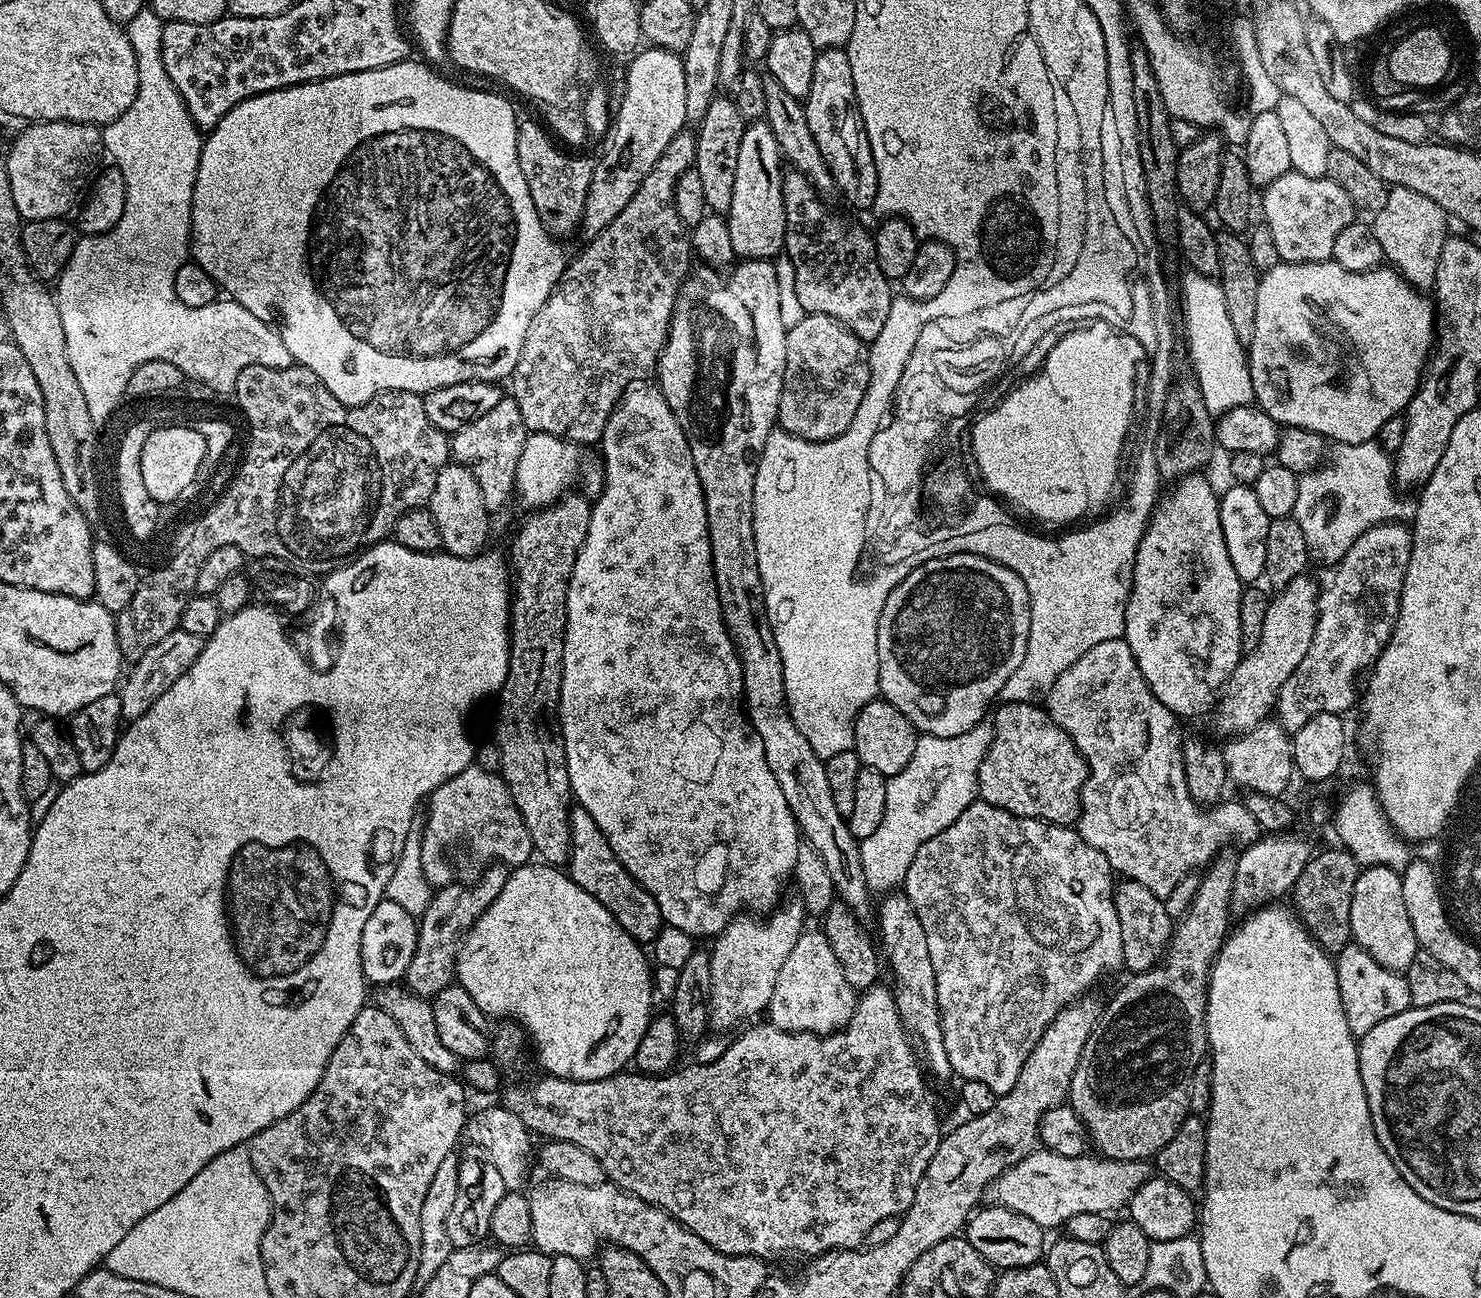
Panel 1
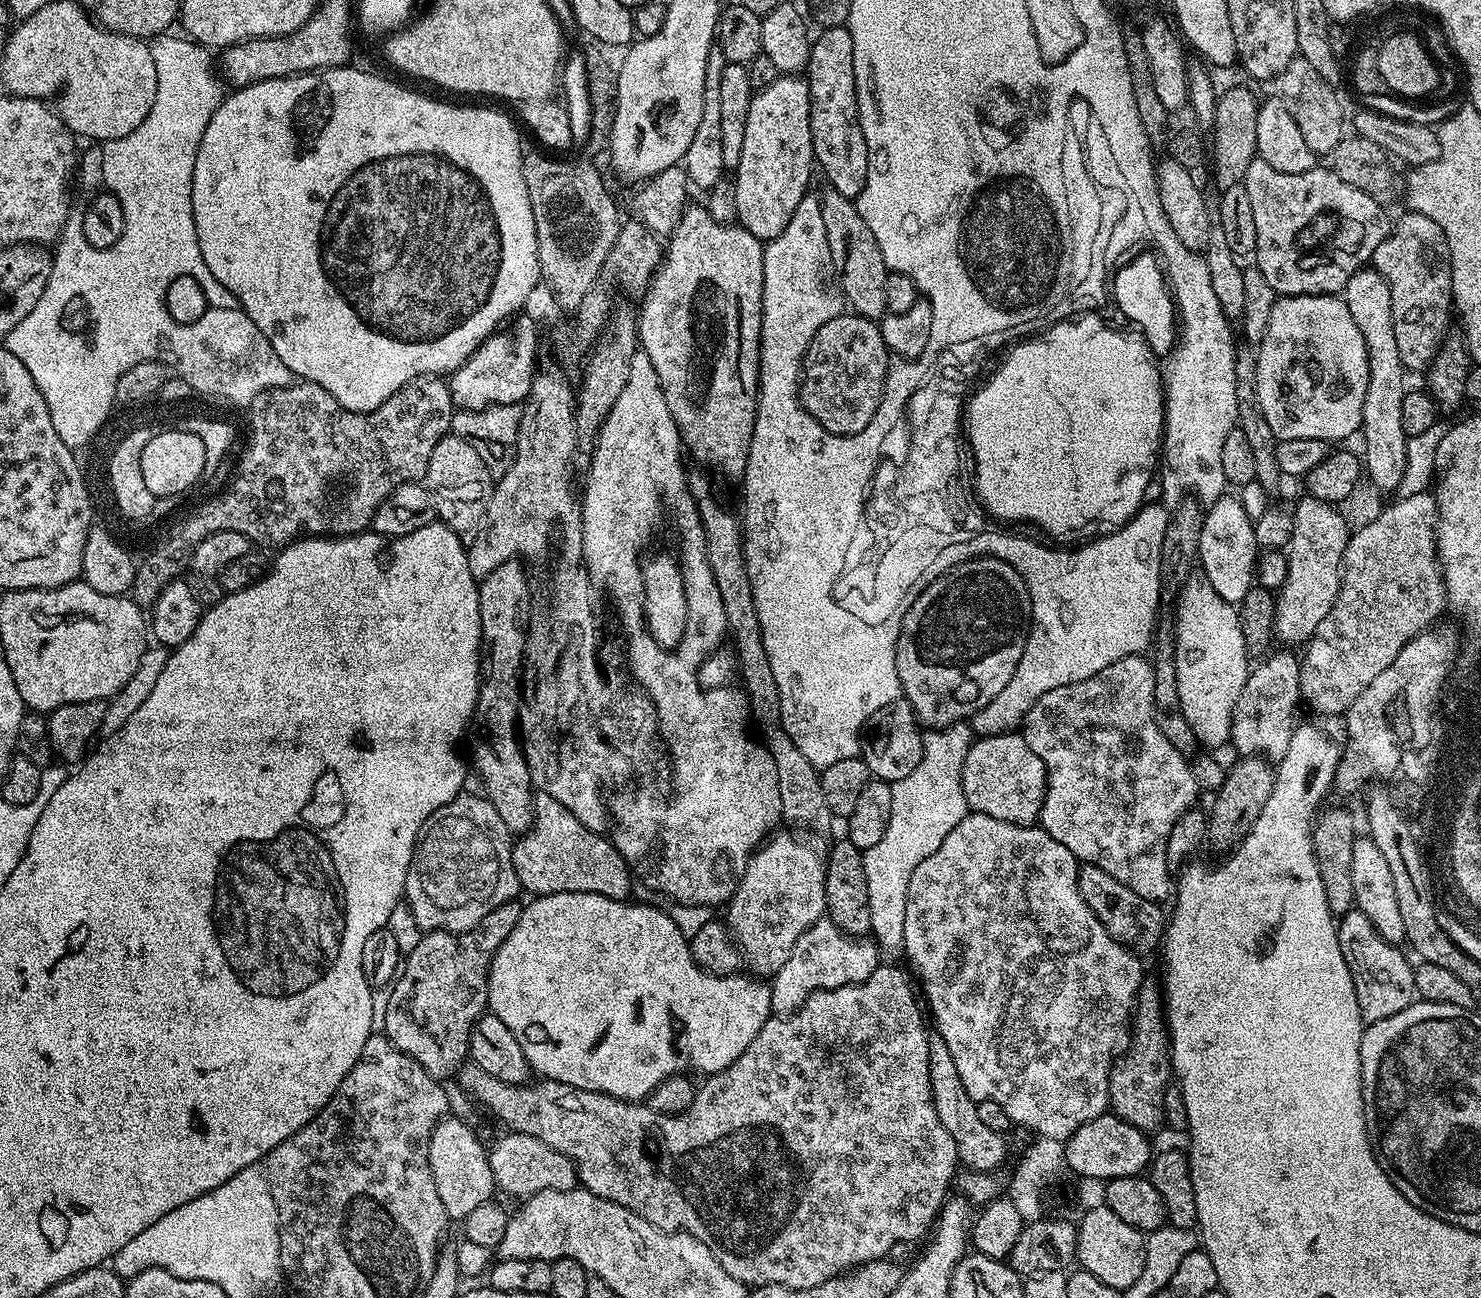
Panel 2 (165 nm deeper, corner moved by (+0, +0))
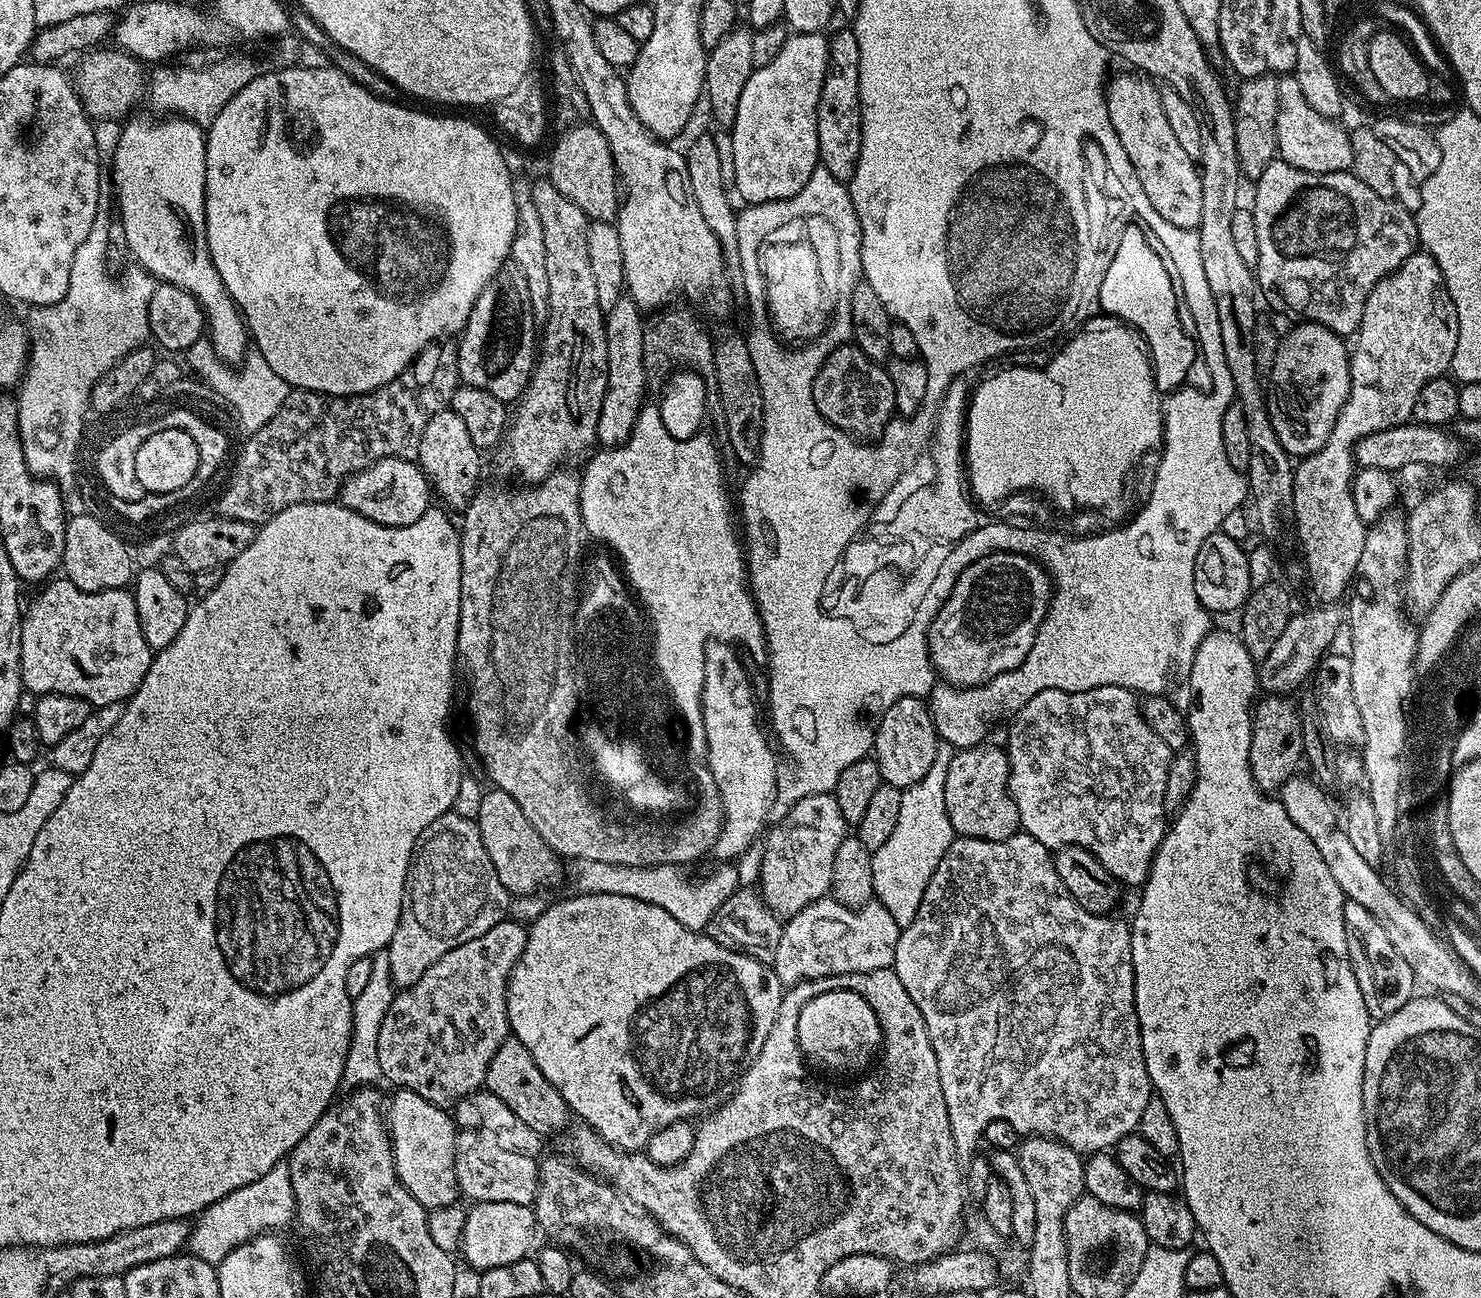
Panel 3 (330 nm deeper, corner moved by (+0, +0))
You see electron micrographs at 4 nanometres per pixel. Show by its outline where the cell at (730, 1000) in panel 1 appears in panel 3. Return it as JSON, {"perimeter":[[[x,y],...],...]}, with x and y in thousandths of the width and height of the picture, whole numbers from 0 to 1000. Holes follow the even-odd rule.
{"perimeter":[[[560,610],[542,615],[530,629],[518,639],[515,647],[516,660],[513,668],[512,686],[517,698],[527,707],[539,704],[547,695],[556,693],[561,688],[563,673],[563,655],[569,652],[571,636]],[[521,638],[521,639],[521,639]],[[519,644],[519,645],[518,645]]]}

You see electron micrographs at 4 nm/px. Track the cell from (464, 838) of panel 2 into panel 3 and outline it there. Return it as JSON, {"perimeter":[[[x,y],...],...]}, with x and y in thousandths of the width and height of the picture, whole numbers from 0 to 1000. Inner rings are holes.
{"perimeter":[[[302,626],[290,633],[278,654],[270,712],[261,731],[265,757],[268,762],[280,760],[298,735],[312,729],[312,726],[317,726],[317,723],[328,720],[331,713],[344,705],[344,689],[339,683],[336,670],[334,670],[328,652],[325,652],[321,633],[318,628],[310,629],[309,626]]]}

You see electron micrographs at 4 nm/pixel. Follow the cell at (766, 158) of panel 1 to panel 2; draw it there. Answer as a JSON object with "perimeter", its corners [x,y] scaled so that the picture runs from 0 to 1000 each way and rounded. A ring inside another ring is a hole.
{"perimeter":[[[527,57],[522,65],[518,65],[508,73],[506,89],[504,91],[504,106],[501,109],[501,122],[496,130],[497,152],[498,153],[499,175],[509,180],[514,186],[525,183],[536,168],[539,156],[546,150],[546,141],[550,133],[548,107],[547,106],[547,69],[545,61],[537,57]]]}

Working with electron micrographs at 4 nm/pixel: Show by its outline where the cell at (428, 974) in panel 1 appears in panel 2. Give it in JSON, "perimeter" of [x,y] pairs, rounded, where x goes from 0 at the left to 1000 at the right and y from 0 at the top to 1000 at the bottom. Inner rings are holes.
{"perimeter":[[[346,695],[334,700],[322,715],[316,718],[286,718],[284,722],[282,729],[275,734],[266,757],[264,759],[265,765],[261,776],[261,784],[258,788],[259,797],[263,803],[273,810],[280,818],[284,820],[295,831],[305,830],[310,825],[311,820],[317,816],[316,800],[319,791],[322,786],[327,782],[330,777],[330,748],[332,743],[334,735],[336,729],[342,724],[342,720],[347,715],[351,706],[352,697]]]}

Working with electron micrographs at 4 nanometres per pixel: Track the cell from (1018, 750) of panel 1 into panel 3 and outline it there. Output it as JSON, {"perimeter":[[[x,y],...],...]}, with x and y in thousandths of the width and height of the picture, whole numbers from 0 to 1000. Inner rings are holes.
{"perimeter":[[[665,572],[661,576],[649,576],[643,582],[641,590],[639,593],[639,627],[641,627],[641,636],[646,645],[660,646],[661,647],[679,647],[689,640],[687,630],[687,621],[685,621],[683,612],[681,611],[681,581],[677,576],[672,576],[670,572]]]}

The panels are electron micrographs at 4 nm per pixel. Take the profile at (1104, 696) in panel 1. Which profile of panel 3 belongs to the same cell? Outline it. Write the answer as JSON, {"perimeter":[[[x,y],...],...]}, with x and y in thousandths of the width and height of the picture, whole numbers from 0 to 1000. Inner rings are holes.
{"perimeter":[[[741,529],[739,532],[730,533],[720,533],[720,532],[704,532],[704,535],[698,535],[693,544],[685,549],[683,559],[681,561],[681,611],[683,613],[685,621],[687,621],[689,637],[701,649],[704,649],[708,655],[720,653],[725,650],[729,653],[736,655],[739,661],[748,673],[757,682],[772,682],[777,673],[778,659],[782,655],[787,640],[787,626],[785,621],[785,612],[787,612],[788,593],[791,589],[793,579],[772,555],[770,540],[768,534],[764,533],[758,529]]]}

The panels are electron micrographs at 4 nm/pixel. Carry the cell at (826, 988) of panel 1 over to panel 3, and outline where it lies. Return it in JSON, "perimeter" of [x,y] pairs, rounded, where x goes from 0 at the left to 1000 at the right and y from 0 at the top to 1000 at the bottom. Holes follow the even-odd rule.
{"perimeter":[[[561,692],[550,693],[539,704],[533,706],[529,710],[525,723],[525,735],[523,735],[520,744],[523,747],[527,759],[529,760],[550,753],[601,746],[604,743],[604,735],[608,717],[606,710],[604,710],[604,706],[601,705],[601,701],[598,701],[598,698],[596,698],[591,692],[587,693],[581,700],[572,700]]]}

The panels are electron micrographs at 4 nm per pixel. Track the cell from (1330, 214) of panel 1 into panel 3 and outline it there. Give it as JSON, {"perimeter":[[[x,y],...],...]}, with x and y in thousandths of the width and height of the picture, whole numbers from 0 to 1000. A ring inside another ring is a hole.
{"perimeter":[[[864,122],[859,123],[858,128],[855,128],[855,131],[852,131],[851,136],[847,139],[847,145],[848,145],[848,152],[844,155],[847,177],[849,177],[849,202],[847,204],[847,212],[853,233],[854,231],[860,240],[865,240],[867,243],[873,243],[873,247],[892,250],[899,256],[903,256],[904,259],[912,260],[918,252],[920,239],[922,236],[922,230],[925,230],[925,223],[928,223],[928,220],[932,215],[939,212],[941,208],[944,208],[944,205],[947,205],[949,202],[949,199],[952,199],[952,196],[957,193],[959,181],[956,176],[955,166],[953,163],[950,163],[945,157],[945,153],[937,154],[928,149],[928,146],[925,146],[925,143],[922,143],[922,140],[920,140],[912,132],[890,134],[889,133],[876,131]]]}

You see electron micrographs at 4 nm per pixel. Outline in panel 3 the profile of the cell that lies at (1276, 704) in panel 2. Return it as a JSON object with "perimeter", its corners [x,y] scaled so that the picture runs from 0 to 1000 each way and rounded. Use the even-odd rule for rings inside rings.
{"perimeter":[[[899,464],[895,465],[891,468],[886,468],[884,471],[876,471],[868,479],[868,485],[866,485],[863,495],[860,495],[858,504],[849,512],[849,527],[856,535],[871,535],[880,523],[888,518],[893,501],[897,501],[899,492],[906,487],[906,471],[902,469]],[[894,499],[894,500],[891,500]],[[854,530],[854,531],[853,531]]]}

